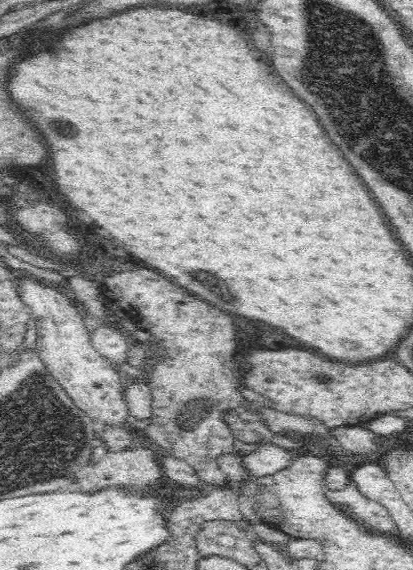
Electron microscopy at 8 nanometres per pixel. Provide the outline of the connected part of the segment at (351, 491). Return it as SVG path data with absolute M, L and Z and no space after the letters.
M347 481L345 488L326 490L327 498L333 504L343 504L345 513L355 520L366 522L367 529L388 532L394 530L394 524L389 513L381 503L375 502L363 495L355 481Z

